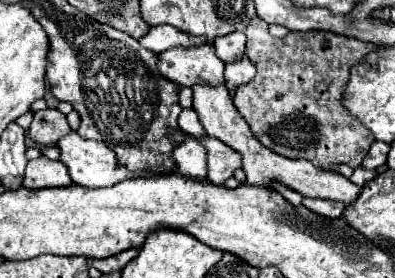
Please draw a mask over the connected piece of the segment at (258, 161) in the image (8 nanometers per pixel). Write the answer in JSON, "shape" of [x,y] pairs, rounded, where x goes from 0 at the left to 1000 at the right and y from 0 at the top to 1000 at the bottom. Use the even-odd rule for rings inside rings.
{"shape":[[[501,295],[486,309],[491,331],[491,374],[486,388],[501,403],[506,446],[516,453],[527,489],[542,489],[552,504],[562,504],[567,518],[577,518],[587,540],[613,554],[613,612],[623,626],[623,655],[638,669],[673,669],[689,676],[689,662],[709,655],[739,683],[749,683],[754,698],[775,705],[775,712],[815,712],[815,719],[856,719],[871,734],[896,727],[896,712],[911,698],[911,669],[891,662],[881,640],[815,612],[805,597],[790,597],[790,583],[775,576],[734,576],[734,568],[714,568],[709,554],[694,554],[689,540],[678,540],[673,525],[663,525],[643,482],[633,475],[633,453],[623,446],[623,432],[613,424],[613,410],[592,388],[587,374],[587,345],[572,324],[567,302],[522,302],[522,295]]]}

